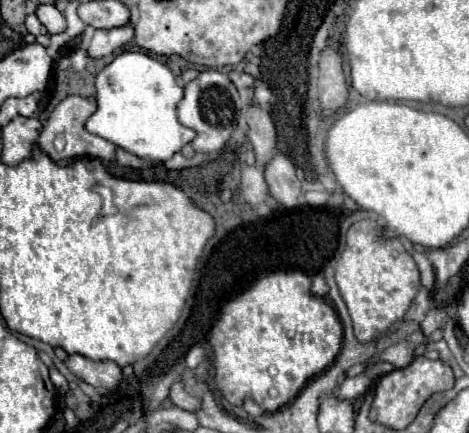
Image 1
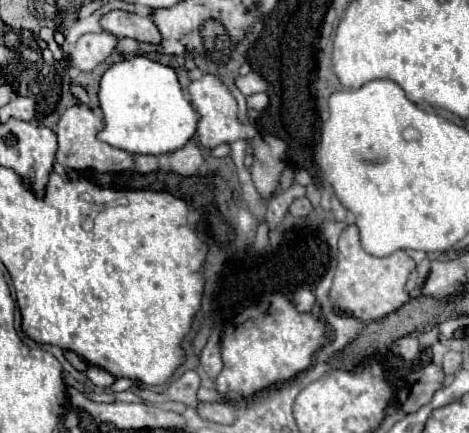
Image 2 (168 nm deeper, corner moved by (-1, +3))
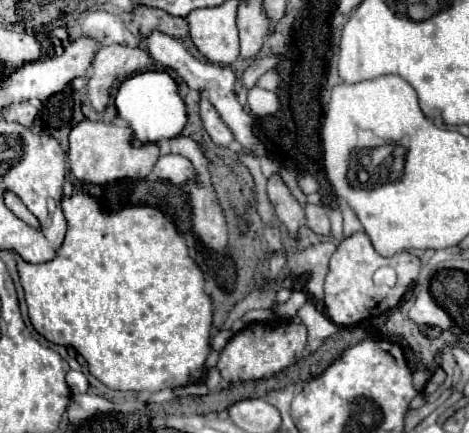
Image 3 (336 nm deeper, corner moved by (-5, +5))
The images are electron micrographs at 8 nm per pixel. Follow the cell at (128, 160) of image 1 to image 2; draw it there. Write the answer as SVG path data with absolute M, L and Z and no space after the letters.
M137 155L134 169L139 173L150 173L159 170L158 157L153 155Z

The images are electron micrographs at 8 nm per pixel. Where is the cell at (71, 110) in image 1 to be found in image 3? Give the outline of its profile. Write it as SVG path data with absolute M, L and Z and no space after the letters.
M81 121L77 127L71 129L69 135L69 167L71 173L81 181L81 183L91 183L91 185L105 185L117 179L145 179L155 161L159 159L159 145L139 145L131 147L133 131L127 125L121 123L101 123L101 121Z

